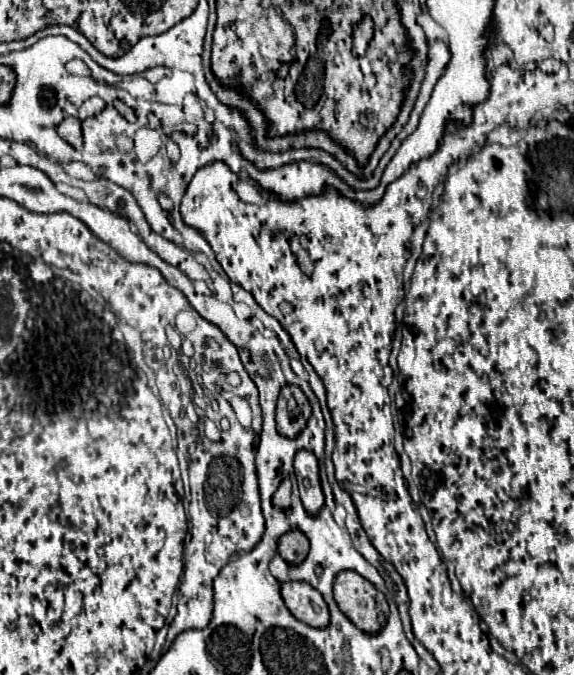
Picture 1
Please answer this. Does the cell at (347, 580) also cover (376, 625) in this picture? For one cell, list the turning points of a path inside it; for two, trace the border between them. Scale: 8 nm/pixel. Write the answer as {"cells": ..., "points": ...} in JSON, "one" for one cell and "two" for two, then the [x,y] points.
{"cells":"one","points":[[361,609]]}

